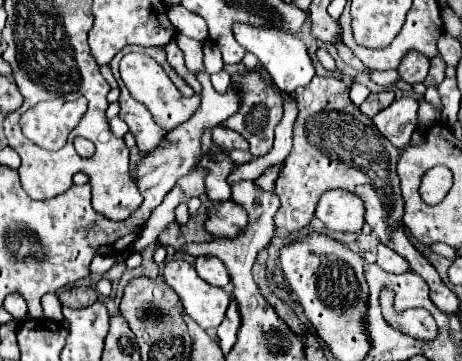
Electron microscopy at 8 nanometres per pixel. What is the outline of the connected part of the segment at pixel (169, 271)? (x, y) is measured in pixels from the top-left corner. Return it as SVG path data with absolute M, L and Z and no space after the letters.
M184 260L168 262L164 268L164 280L180 296L184 312L204 330L222 324L230 296L226 290L204 282L192 264Z

